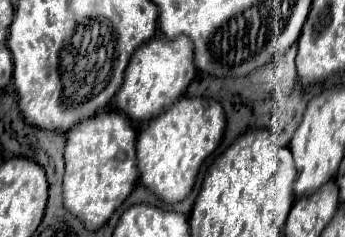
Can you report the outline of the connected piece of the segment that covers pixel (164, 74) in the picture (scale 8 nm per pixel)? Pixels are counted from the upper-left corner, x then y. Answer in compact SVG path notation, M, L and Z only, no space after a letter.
M155 37L133 53L125 71L125 81L115 95L115 105L133 121L149 121L173 105L185 93L193 77L195 63L191 41L185 37L179 37L175 41Z

